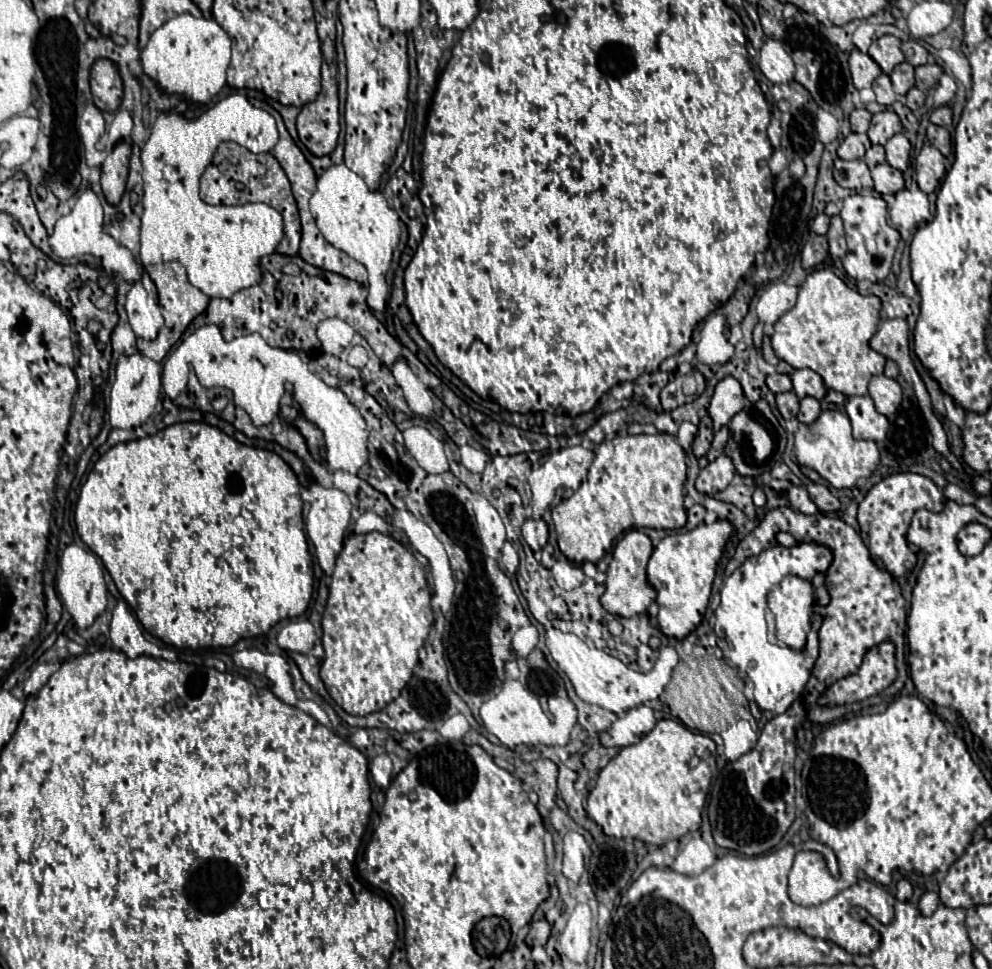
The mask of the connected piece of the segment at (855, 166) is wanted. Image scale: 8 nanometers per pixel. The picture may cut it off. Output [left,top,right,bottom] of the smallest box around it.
[834,160,872,188]

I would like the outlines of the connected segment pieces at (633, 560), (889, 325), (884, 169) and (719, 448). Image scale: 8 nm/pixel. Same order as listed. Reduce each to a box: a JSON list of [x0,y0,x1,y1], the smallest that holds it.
[[600,530,656,618],[870,318,932,414],[872,162,904,194],[712,426,728,456]]

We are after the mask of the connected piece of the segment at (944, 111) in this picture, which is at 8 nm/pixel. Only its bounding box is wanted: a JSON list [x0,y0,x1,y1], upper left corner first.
[930,106,952,128]

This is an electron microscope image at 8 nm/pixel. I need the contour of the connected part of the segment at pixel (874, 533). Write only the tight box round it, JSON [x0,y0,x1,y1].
[858,472,946,580]

